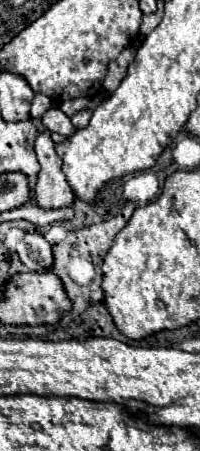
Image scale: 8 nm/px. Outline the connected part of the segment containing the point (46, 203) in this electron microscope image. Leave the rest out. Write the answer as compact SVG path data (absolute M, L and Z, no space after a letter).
M41 133L35 141L37 161L41 165L39 181L37 181L37 205L41 209L59 209L69 207L75 199L67 179L61 171L61 157L55 153L55 143L51 141L49 133Z

